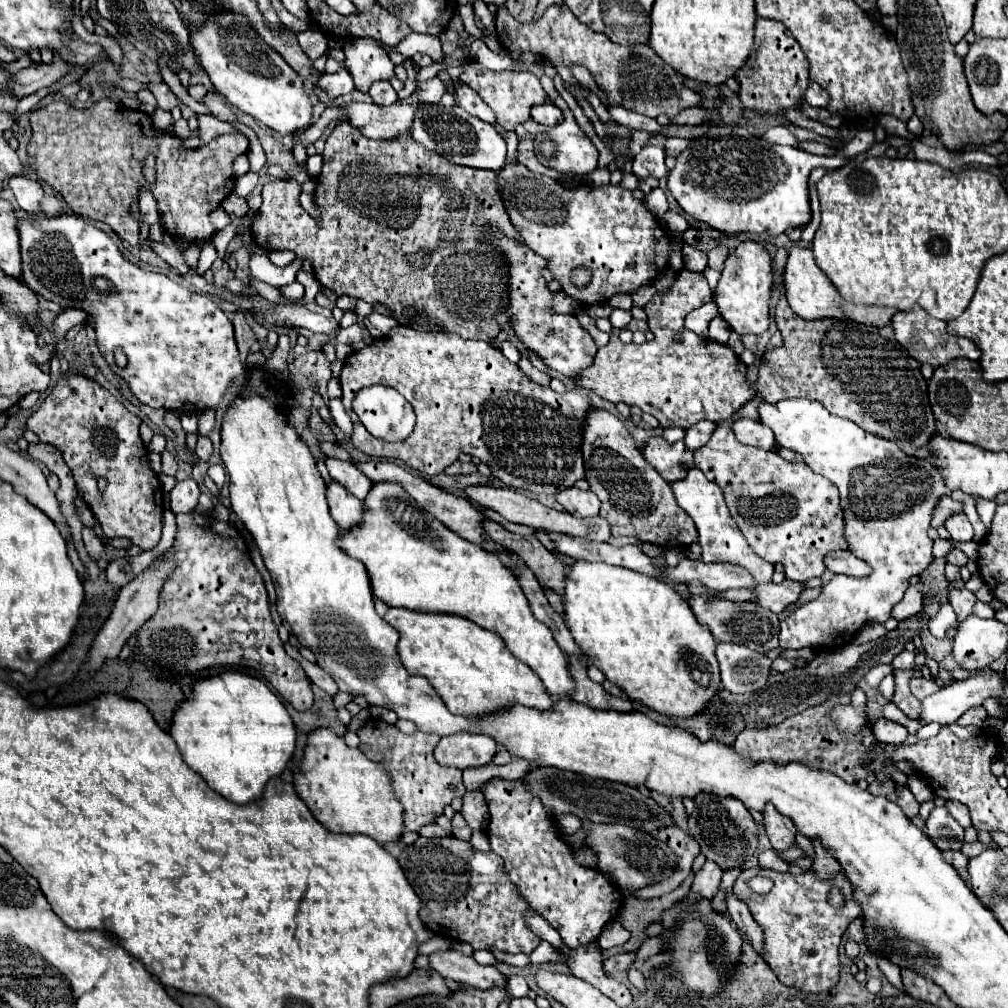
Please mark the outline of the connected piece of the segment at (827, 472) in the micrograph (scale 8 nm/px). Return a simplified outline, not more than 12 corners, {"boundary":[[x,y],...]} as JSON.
{"boundary":[[820,402],[760,420],[838,486],[866,578],[832,576],[780,648],[834,648],[886,622],[934,560],[932,512],[974,498]]}

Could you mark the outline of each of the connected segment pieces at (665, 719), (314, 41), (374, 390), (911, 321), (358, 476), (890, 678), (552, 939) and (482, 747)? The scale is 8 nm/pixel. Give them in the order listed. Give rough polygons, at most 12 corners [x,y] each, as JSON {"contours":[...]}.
{"contours":[[[714,696],[696,716],[674,718],[634,702],[656,722],[682,728],[700,742],[732,746],[742,726],[740,706]],[[312,32],[298,34],[302,50],[310,60],[324,54],[326,36]],[[382,384],[360,390],[354,412],[372,436],[406,440],[410,402]],[[920,306],[896,312],[896,340],[934,368],[980,358],[972,340],[950,336],[946,322]],[[326,458],[332,480],[364,500],[372,482],[352,462]],[[894,674],[880,682],[878,690],[886,700],[894,696]],[[538,914],[528,916],[530,928],[554,948],[560,948],[560,934]],[[484,734],[444,736],[434,756],[444,766],[490,764],[496,742]]]}

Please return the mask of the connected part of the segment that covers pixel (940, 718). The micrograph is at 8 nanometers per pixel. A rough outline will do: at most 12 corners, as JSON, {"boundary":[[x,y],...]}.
{"boundary":[[970,676],[920,700],[922,724],[954,724],[1002,694],[998,676]]}

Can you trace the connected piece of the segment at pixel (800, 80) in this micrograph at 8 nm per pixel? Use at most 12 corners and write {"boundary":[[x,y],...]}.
{"boundary":[[758,18],[736,72],[756,112],[798,108],[808,60],[782,22]]}

